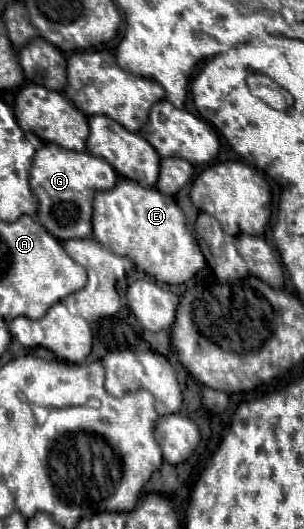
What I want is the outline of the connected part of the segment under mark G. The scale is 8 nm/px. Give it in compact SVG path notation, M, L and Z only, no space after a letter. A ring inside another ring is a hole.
M44 144L36 150L30 168L30 188L38 198L38 220L58 240L90 238L92 236L92 200L96 192L116 184L116 170L98 156L74 152L58 144Z

